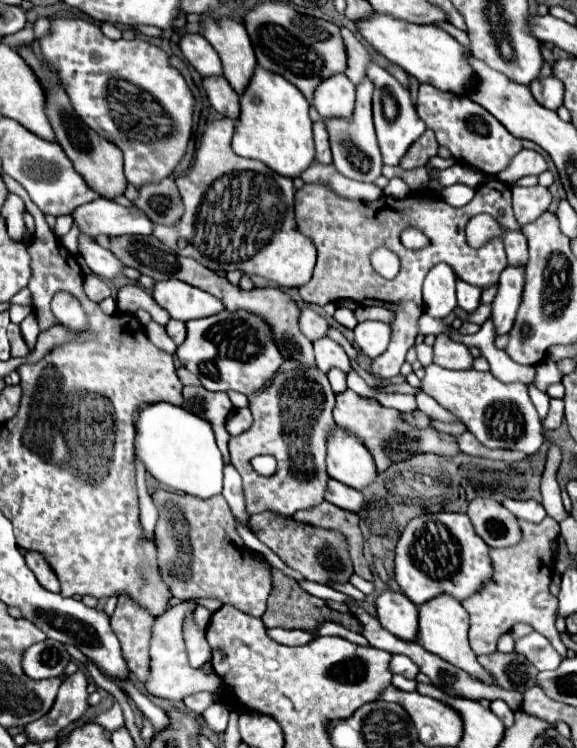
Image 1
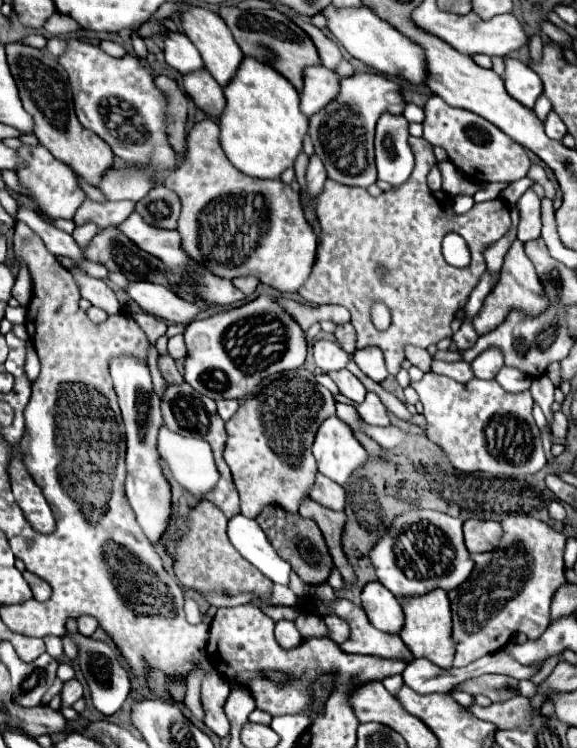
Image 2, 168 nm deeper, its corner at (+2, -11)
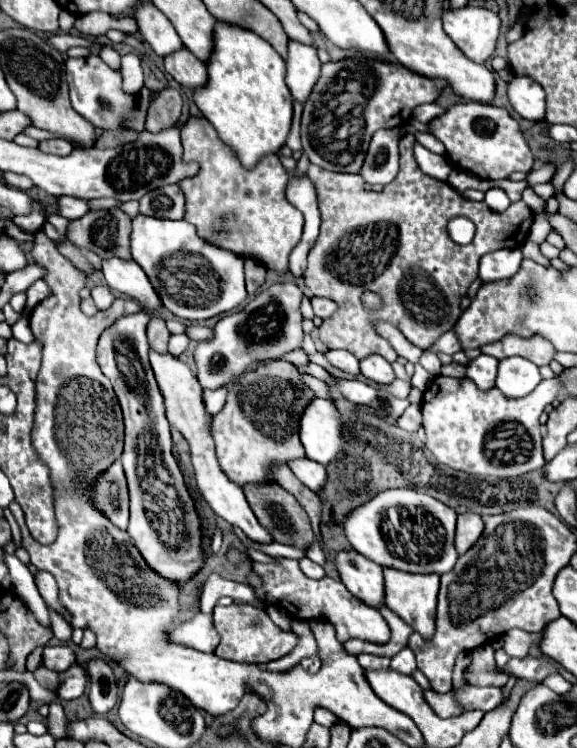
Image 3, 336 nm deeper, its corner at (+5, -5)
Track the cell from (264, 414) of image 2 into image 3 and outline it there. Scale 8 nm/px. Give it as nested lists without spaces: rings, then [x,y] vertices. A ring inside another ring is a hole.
[[[268,361],[264,365],[258,365],[254,371],[244,373],[238,381],[228,385],[228,401],[224,409],[214,415],[212,423],[212,437],[216,441],[216,453],[218,463],[226,477],[234,481],[236,485],[244,487],[248,483],[268,483],[272,481],[272,465],[276,463],[290,463],[294,459],[302,459],[306,453],[302,449],[300,437],[298,437],[298,419],[302,415],[302,409],[314,401],[316,393],[304,385],[302,373],[288,361]]]

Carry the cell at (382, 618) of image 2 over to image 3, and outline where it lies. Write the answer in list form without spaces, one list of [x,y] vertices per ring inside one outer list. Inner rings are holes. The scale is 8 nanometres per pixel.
[[[350,549],[338,553],[336,567],[342,583],[354,597],[374,609],[384,605],[384,577],[380,565],[368,561],[366,557]]]

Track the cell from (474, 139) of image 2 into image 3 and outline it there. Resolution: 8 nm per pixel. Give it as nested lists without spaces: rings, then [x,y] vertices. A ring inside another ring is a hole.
[[[456,103],[442,115],[428,123],[434,137],[446,147],[446,157],[452,167],[468,171],[480,179],[506,179],[514,171],[528,173],[532,169],[532,153],[518,123],[508,115],[506,109],[482,103]]]

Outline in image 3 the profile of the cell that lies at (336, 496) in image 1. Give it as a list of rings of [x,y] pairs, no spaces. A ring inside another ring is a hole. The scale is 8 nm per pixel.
[[[306,457],[296,459],[296,461],[290,461],[288,467],[306,487],[310,487],[316,493],[320,493],[322,485],[326,485],[326,467],[320,463],[314,463],[312,459],[306,459]]]

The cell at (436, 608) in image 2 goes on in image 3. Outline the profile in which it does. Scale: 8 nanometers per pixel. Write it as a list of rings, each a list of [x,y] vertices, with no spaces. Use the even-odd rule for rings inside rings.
[[[384,569],[384,583],[386,583],[386,607],[394,611],[416,633],[420,633],[426,641],[430,641],[430,637],[434,635],[434,613],[436,613],[436,603],[438,603],[440,577],[404,573],[398,569]]]

